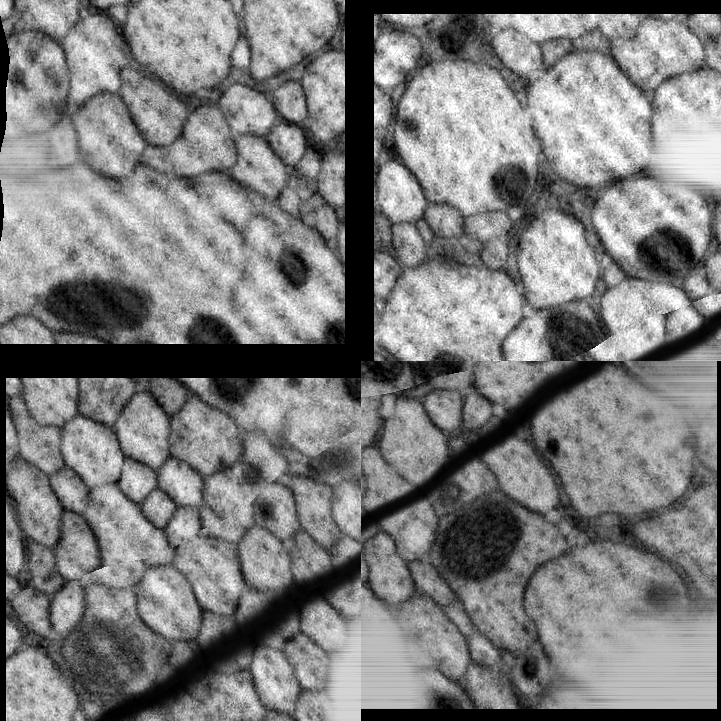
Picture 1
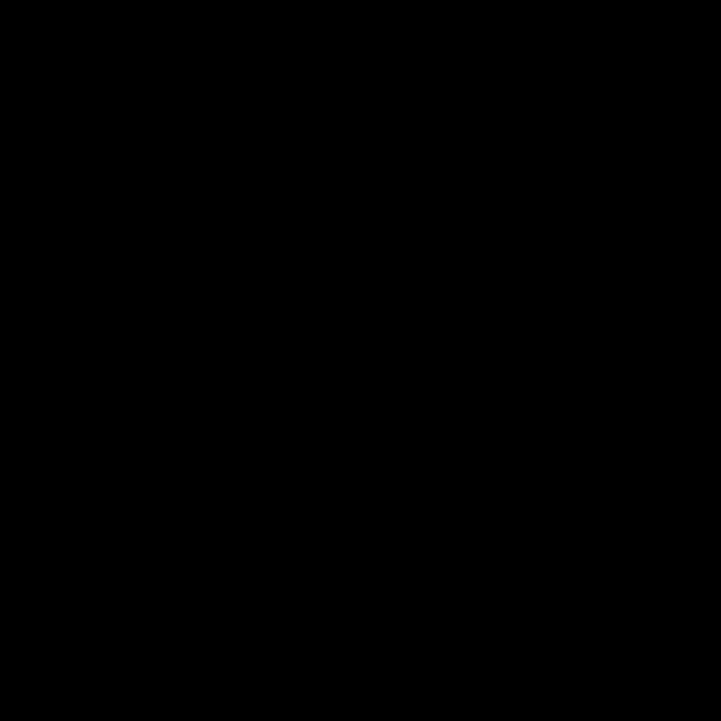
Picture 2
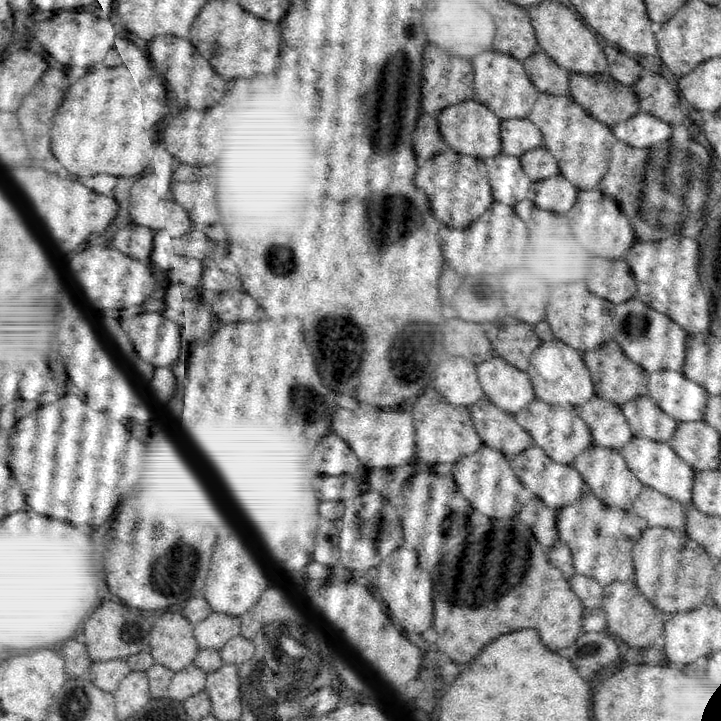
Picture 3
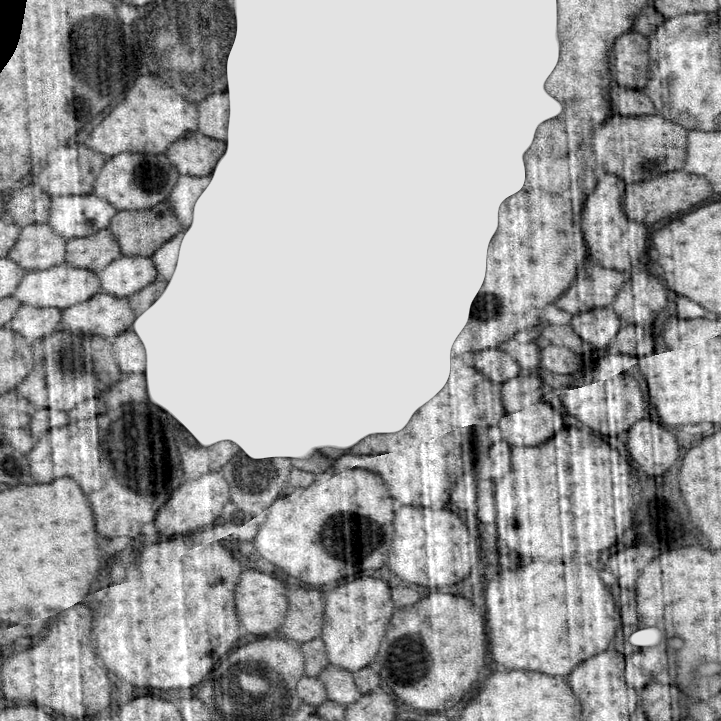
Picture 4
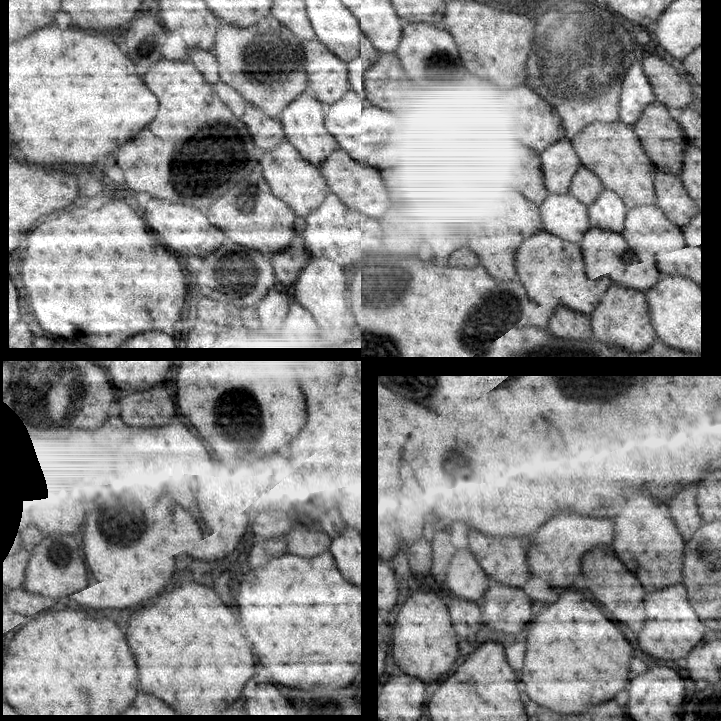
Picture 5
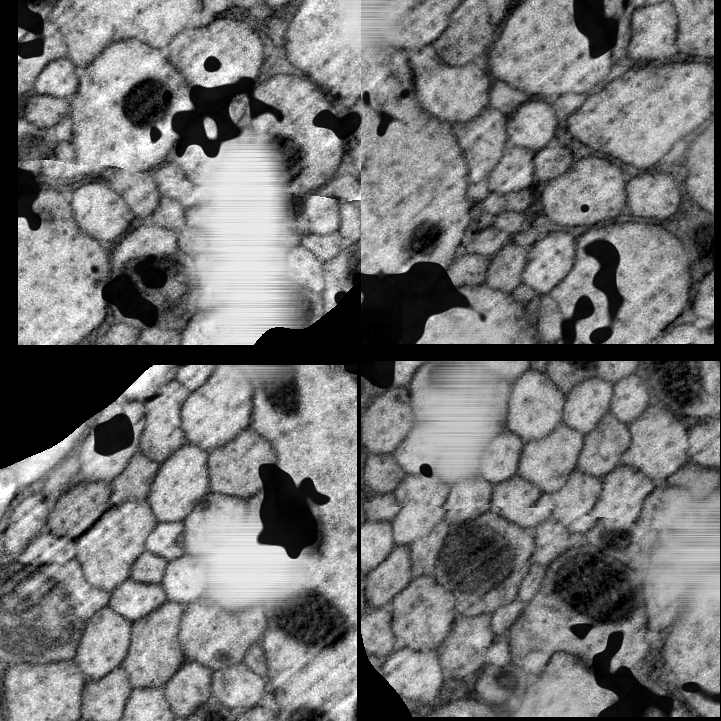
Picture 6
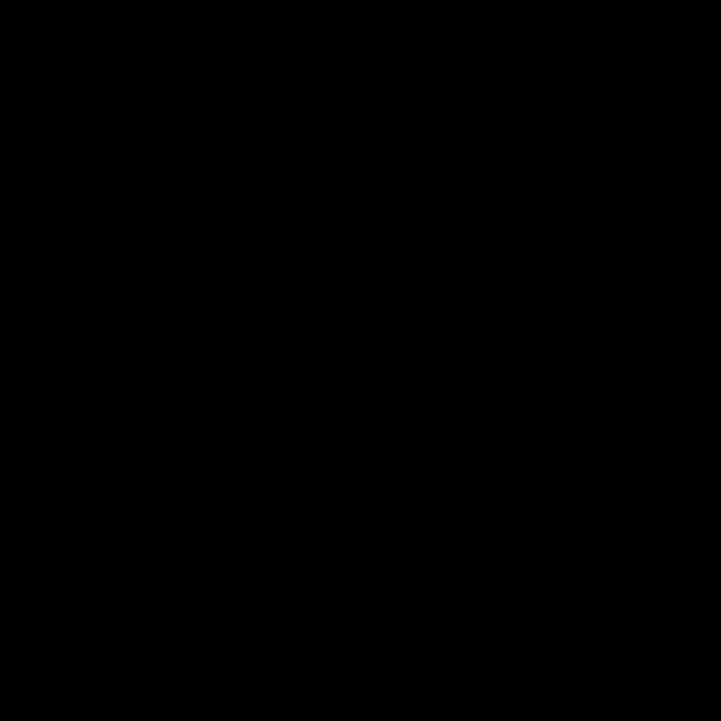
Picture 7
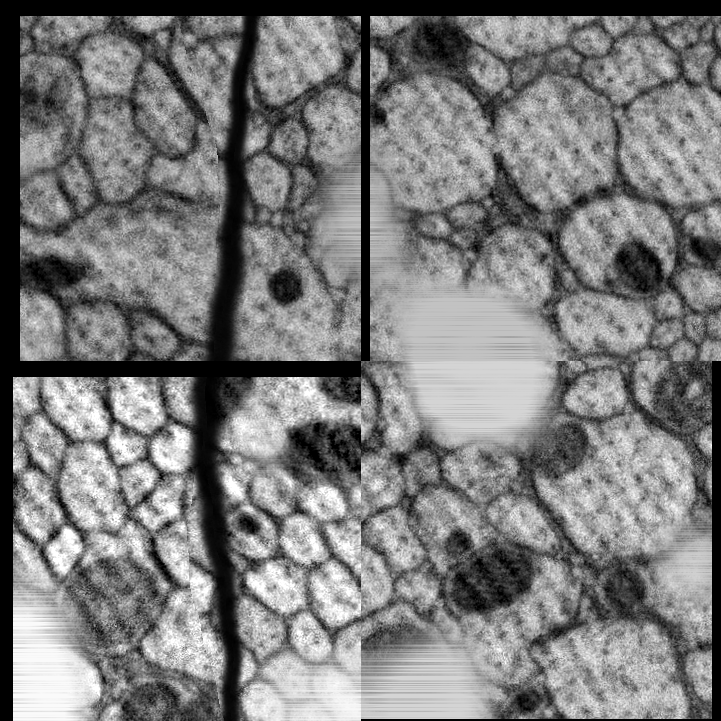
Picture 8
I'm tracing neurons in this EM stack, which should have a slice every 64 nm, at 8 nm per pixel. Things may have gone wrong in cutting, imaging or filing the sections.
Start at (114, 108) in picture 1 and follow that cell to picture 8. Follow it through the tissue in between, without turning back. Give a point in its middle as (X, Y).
(114, 151)

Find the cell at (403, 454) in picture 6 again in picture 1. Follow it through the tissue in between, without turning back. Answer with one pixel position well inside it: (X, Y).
(275, 686)

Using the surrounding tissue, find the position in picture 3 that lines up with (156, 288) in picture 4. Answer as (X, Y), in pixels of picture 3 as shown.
(572, 413)

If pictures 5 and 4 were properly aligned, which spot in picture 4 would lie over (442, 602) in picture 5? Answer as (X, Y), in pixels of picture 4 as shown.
(611, 357)

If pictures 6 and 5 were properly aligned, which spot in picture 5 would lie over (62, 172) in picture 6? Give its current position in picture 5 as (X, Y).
(194, 335)

